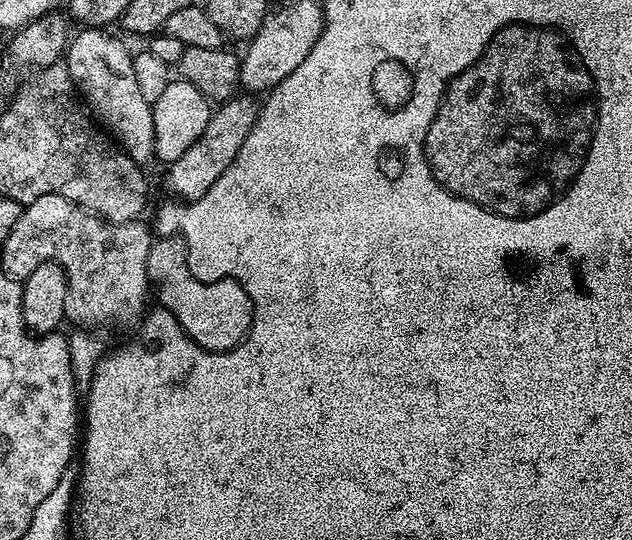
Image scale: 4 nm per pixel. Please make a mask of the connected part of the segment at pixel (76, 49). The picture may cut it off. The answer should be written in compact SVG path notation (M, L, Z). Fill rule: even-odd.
M85 27L77 36L75 33L71 37L66 49L68 73L75 91L83 99L84 96L88 99L91 115L107 129L111 139L121 145L133 160L144 162L147 156L153 155L152 109L146 98L142 98L134 78L133 53L128 52L118 37L108 32L103 27Z

